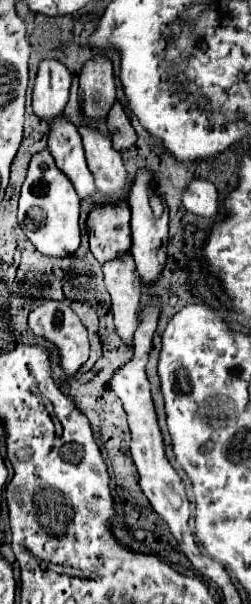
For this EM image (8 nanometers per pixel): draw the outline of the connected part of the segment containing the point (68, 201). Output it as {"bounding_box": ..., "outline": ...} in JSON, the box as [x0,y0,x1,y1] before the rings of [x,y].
{"bounding_box":[19,150,81,258],"outline":[[[43,150],[31,158],[29,174],[23,182],[19,198],[19,226],[43,256],[65,258],[75,254],[81,244],[79,196],[67,176],[55,166],[49,150]]]}

